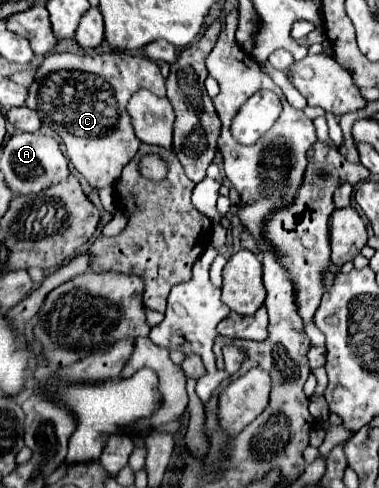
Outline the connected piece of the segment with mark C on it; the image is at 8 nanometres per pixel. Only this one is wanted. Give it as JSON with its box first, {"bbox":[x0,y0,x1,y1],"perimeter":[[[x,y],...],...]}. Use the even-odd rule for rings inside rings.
{"bbox":[26,54,166,184],"perimeter":[[[48,54],[28,88],[26,106],[48,120],[50,128],[62,138],[70,162],[88,184],[114,184],[140,146],[126,112],[130,96],[140,88],[148,88],[158,96],[166,94],[158,66],[144,56]]]}

